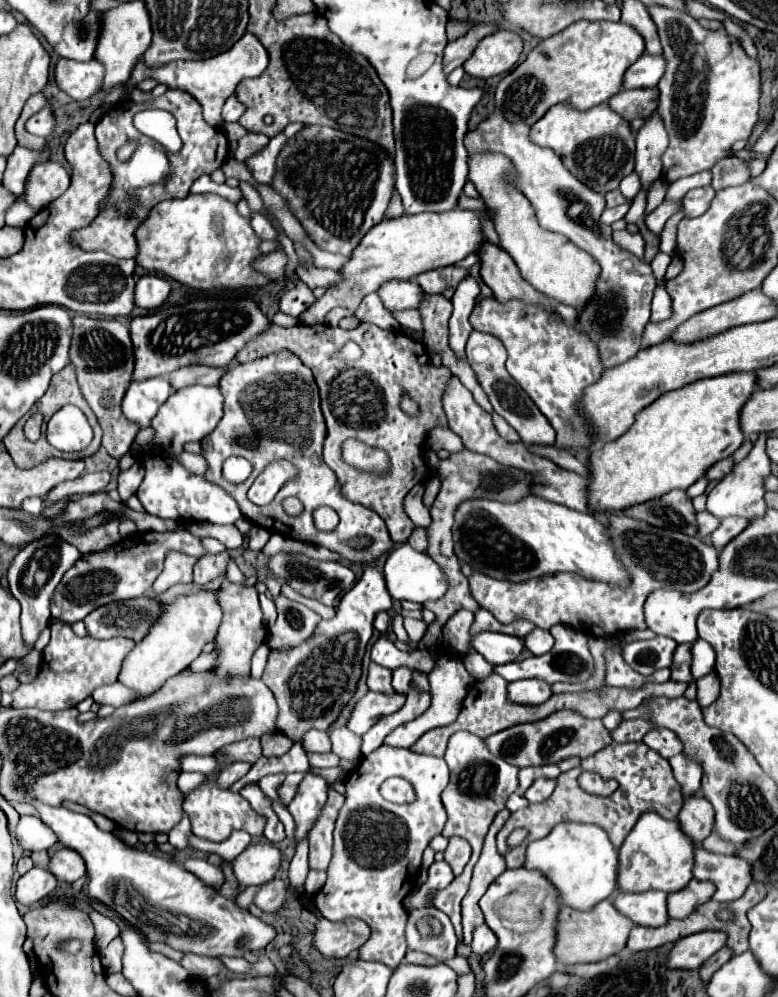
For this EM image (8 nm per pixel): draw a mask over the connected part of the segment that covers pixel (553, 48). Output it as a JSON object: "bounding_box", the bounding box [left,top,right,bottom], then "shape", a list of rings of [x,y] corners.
{"bounding_box":[495,22,645,124],"shape":[[[573,22],[559,34],[541,40],[495,90],[497,108],[509,122],[535,124],[551,106],[567,102],[589,110],[623,90],[625,70],[645,52],[645,40],[625,22]]]}

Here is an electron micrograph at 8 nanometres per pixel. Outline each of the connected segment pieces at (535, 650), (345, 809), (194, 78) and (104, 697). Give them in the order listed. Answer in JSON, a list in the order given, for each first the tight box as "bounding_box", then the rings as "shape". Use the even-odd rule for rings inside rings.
[{"bounding_box":[525,628,553,654],"shape":[[[535,628],[525,636],[525,646],[531,650],[531,654],[545,654],[553,646],[553,636],[547,630]]]},{"bounding_box":[313,746,449,968],"shape":[[[381,746],[365,756],[345,780],[345,802],[339,810],[333,834],[333,860],[327,870],[327,882],[313,896],[313,904],[331,922],[359,918],[369,924],[371,936],[359,948],[361,960],[375,960],[395,968],[405,956],[407,912],[403,908],[403,898],[417,884],[415,880],[423,850],[437,834],[441,834],[447,822],[439,798],[447,782],[449,766],[445,758],[393,746]],[[391,776],[405,778],[415,788],[415,802],[393,804],[383,800],[379,786]],[[391,814],[395,818],[391,818]]]},{"bounding_box":[127,32,269,126],"shape":[[[247,32],[231,50],[227,50],[225,54],[217,54],[213,58],[207,58],[207,60],[197,60],[197,62],[179,60],[179,62],[171,62],[163,68],[151,70],[145,66],[143,58],[141,58],[128,80],[128,84],[131,84],[131,86],[127,88],[127,99],[130,98],[134,85],[145,79],[159,80],[161,84],[165,84],[169,88],[181,88],[181,90],[187,90],[189,94],[193,94],[199,100],[199,104],[203,106],[205,122],[211,124],[211,126],[221,126],[221,108],[223,108],[225,100],[235,92],[237,84],[243,78],[257,78],[259,74],[265,72],[267,66],[269,66],[267,50],[261,46],[261,42],[255,34]]]},{"bounding_box":[93,682,139,706],"shape":[[[113,682],[109,686],[99,686],[93,692],[93,698],[97,704],[111,704],[111,706],[123,706],[123,704],[131,704],[135,700],[139,700],[139,694],[131,688],[127,688],[121,682]]]}]

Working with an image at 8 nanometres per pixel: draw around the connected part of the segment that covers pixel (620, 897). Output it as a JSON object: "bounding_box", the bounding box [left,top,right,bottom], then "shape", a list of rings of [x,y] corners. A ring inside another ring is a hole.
{"bounding_box":[615,890,669,926],"shape":[[[661,890],[647,892],[617,892],[615,908],[641,926],[663,926],[669,918],[665,906],[667,894]]]}

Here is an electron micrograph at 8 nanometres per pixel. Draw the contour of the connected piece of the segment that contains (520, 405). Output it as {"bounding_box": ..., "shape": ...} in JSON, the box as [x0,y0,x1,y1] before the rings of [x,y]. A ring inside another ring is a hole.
{"bounding_box":[467,330,555,446],"shape":[[[473,330],[467,340],[467,360],[469,360],[471,368],[475,370],[479,384],[487,392],[487,396],[493,404],[493,410],[497,410],[497,414],[501,414],[509,422],[509,426],[513,426],[517,430],[517,434],[521,436],[521,442],[537,444],[537,446],[553,446],[553,442],[555,442],[553,426],[547,422],[547,418],[539,412],[539,408],[533,404],[533,400],[521,390],[521,386],[505,370],[507,352],[505,352],[505,346],[501,344],[501,340],[497,340],[495,336],[489,336],[485,332]]]}

